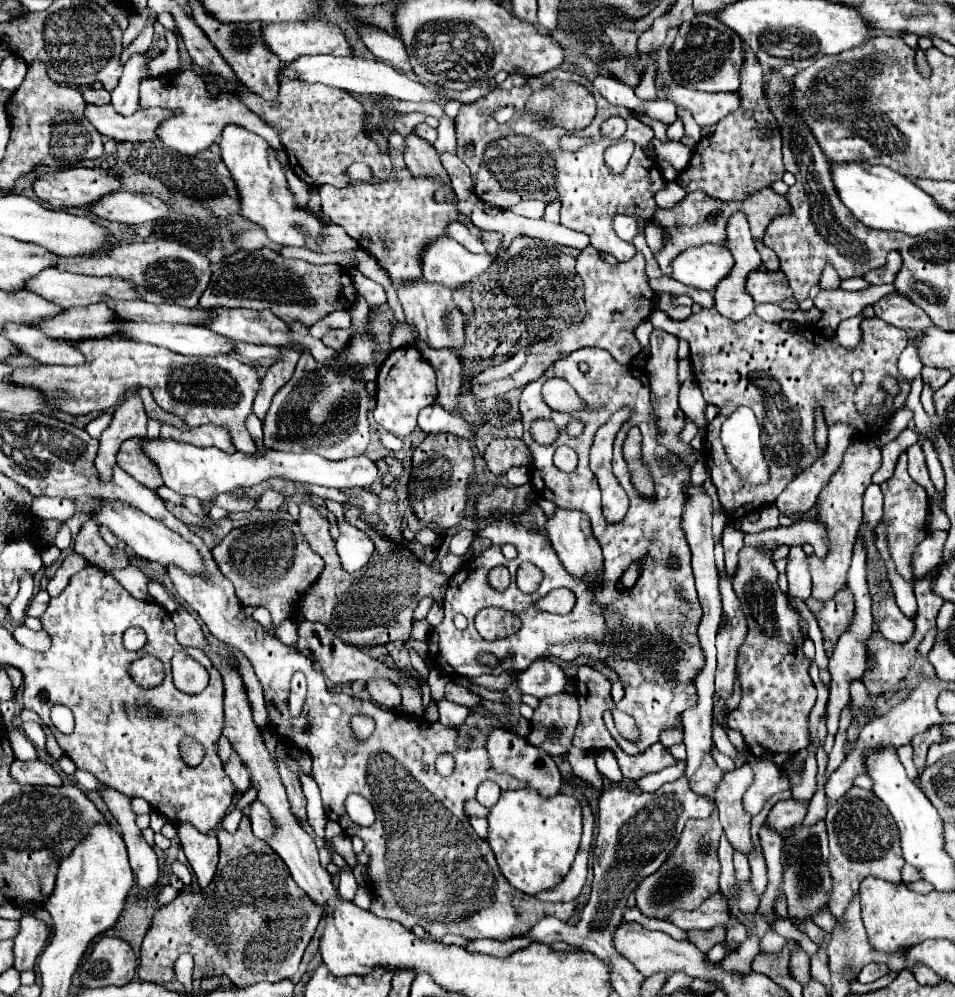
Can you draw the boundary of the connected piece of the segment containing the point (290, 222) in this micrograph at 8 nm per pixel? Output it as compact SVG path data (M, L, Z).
M227 125L221 133L221 159L225 167L231 173L231 179L237 187L239 201L241 201L241 217L257 223L261 229L265 229L267 237L283 247L303 247L307 249L307 237L319 237L325 229L325 223L317 213L311 213L307 207L295 205L295 195L287 185L285 173L275 161L273 149L267 145L267 141L255 133L249 133L247 129L239 125Z

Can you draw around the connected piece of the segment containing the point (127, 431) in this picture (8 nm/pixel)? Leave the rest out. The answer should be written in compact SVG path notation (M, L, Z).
M127 393L113 411L109 427L101 435L101 449L97 453L97 471L109 477L109 469L115 465L119 445L131 437L147 435L147 415L139 393Z

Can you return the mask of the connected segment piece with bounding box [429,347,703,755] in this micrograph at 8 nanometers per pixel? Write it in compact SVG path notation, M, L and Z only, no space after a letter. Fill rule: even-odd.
M583 347L583 349L577 349L575 353L571 353L567 359L553 363L553 369L549 369L549 373L545 373L545 377L539 377L537 381L525 385L525 389L519 397L519 411L521 411L521 419L523 419L523 427L525 427L523 441L529 445L529 449L533 453L531 483L533 483L533 487L539 487L541 497L549 497L553 503L557 503L557 507L579 509L589 515L593 535L603 549L603 559L605 559L603 581L605 583L595 587L595 585L586 583L587 580L581 581L569 577L569 573L561 565L559 557L551 549L551 543L547 537L539 532L527 531L521 524L513 523L509 518L495 520L485 529L481 529L481 533L479 533L481 537L491 539L493 545L481 557L468 562L461 571L456 573L453 583L457 583L459 587L455 591L453 601L451 601L451 615L445 615L445 619L437 625L437 629L433 629L431 639L435 639L435 633L437 633L437 645L429 645L429 657L445 673L473 677L473 675L483 675L483 673L499 675L505 671L525 671L531 665L531 661L537 657L549 658L553 656L561 659L561 653L549 653L549 647L553 645L553 641L577 641L577 637L593 637L593 641L597 645L575 645L575 659L584 655L598 661L605 660L605 663L609 667L613 667L619 673L621 681L627 685L624 697L615 706L619 711L623 711L635 719L635 723L641 731L641 745L631 745L625 737L619 735L610 711L604 713L603 720L609 733L613 735L613 739L629 755L635 755L635 753L643 751L645 747L657 743L659 733L665 727L673 727L677 723L677 717L685 709L695 705L693 673L697 673L697 669L701 669L701 665L703 665L701 647L697 641L697 625L701 619L701 605L697 599L695 579L693 579L693 571L691 571L689 543L685 539L685 531L681 525L683 507L689 499L685 495L685 485L689 481L689 469L679 457L675 457L673 453L669 455L669 449L657 441L659 427L657 427L657 421L651 411L651 403L649 403L651 389L649 389L647 377L649 375L645 369L639 369L633 365L619 365L617 361L613 361L613 357L609 357L609 353L605 353L605 349ZM577 361L585 361L589 365L587 375L583 375L577 369ZM551 377L561 377L567 383L571 383L577 389L577 395L583 399L585 407L579 411L573 411L573 413L553 411L541 397L541 387ZM601 405L605 405L605 413L597 411ZM623 407L631 409L631 421L625 421L621 425L619 433L615 435L612 470L617 481L621 483L621 487L629 495L629 511L623 521L609 523L603 517L601 491L599 491L597 477L589 469L589 447L591 447L595 429L599 429L615 411L619 411ZM637 413L643 413L643 421L639 423L641 437L643 437L641 461L647 463L649 475L655 483L655 497L651 501L643 499L637 493L637 489L631 487L631 471L627 467L627 461L623 461L623 441L625 441L631 425L633 423L637 425ZM571 417L585 421L585 431L577 439L569 439L565 435L565 425L569 423ZM537 419L553 421L559 427L559 437L555 443L541 445L531 437L531 423ZM559 445L569 445L577 453L579 465L575 471L563 473L553 465L553 451ZM667 455L669 455L669 461L673 463L673 475L665 475L657 465L657 459L667 457ZM505 543L515 545L515 549L517 549L515 559L505 559L505 555L501 553L501 545L505 545ZM667 553L677 553L677 557L681 559L681 565L677 571L671 571L667 567ZM523 561L531 561L533 565L537 565L541 569L541 573L543 573L541 583L549 583L549 591L557 589L557 587L567 587L575 593L577 605L573 607L571 613L547 615L547 611L537 611L533 607L535 593L525 595L515 585L515 569ZM635 561L639 561L643 565L641 575L631 589L621 589L621 585L619 585L621 575ZM495 565L505 565L511 571L511 585L503 593L493 591L487 585L487 573ZM483 607L499 607L499 609L515 613L521 619L521 629L507 639L485 641L477 633L477 629L473 627L473 617ZM455 613L467 615L469 627L465 631L459 631L453 625ZM479 653L497 655L501 659L501 665L495 669L481 667L477 663Z

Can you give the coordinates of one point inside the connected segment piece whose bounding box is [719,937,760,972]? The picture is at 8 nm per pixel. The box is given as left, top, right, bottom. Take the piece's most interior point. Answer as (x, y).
(741, 960)

